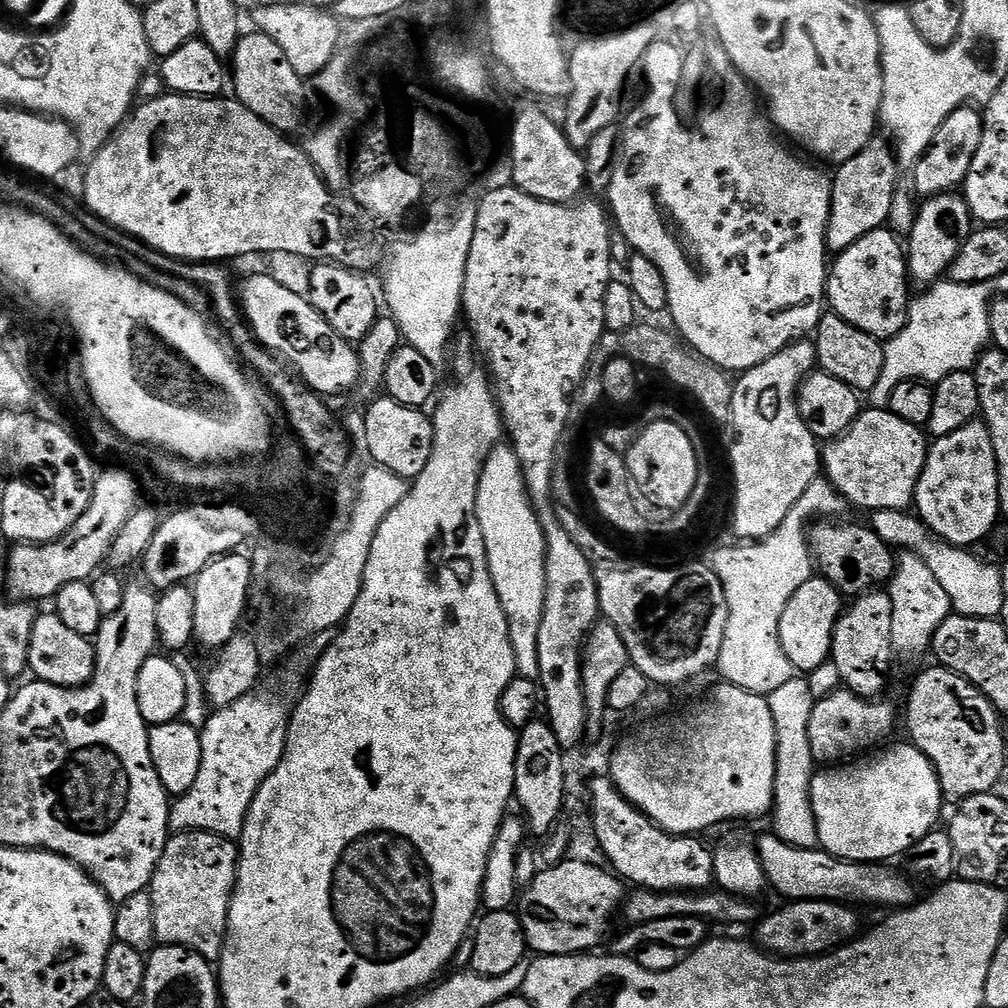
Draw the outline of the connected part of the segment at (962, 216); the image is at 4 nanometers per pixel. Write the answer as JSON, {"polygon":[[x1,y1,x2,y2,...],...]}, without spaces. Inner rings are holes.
{"polygon":[[955,191,942,192,938,196,929,196,919,205,916,221,912,223,910,239,906,244,908,275,920,286,931,286,947,273,948,267,958,258,958,250,974,230,972,211,963,195]]}

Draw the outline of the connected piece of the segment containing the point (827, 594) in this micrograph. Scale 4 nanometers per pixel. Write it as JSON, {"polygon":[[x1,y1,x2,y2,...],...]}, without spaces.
{"polygon":[[813,576,795,591,794,597,782,612,782,619,779,622,779,638,795,671,809,674,829,661,833,630,843,609,844,598,824,577]]}

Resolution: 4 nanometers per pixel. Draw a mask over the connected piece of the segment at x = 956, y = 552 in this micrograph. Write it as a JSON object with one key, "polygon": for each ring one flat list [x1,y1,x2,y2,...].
{"polygon":[[882,510,875,513,871,519,870,526,885,544,914,552,923,562,926,562,926,566,939,581,939,585,950,596,952,611,955,615,987,620,1001,615,999,612,1004,608,1004,576,994,565,979,560,974,554,975,551,955,548,953,544,947,544,945,540,934,538,919,515,909,514,907,511]]}

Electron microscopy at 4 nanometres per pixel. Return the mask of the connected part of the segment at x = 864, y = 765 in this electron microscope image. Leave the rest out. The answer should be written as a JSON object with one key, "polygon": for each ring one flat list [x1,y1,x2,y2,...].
{"polygon":[[911,742,887,748,880,750,885,752,865,755,859,762,828,766,813,775,812,809,820,835,819,847,831,856,861,862,888,862,891,856,903,857,927,832,937,827,942,797,934,766]]}

